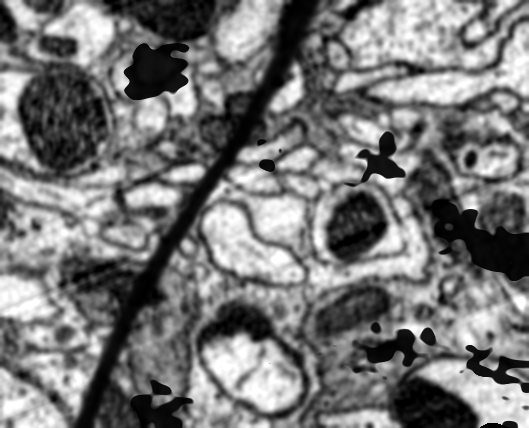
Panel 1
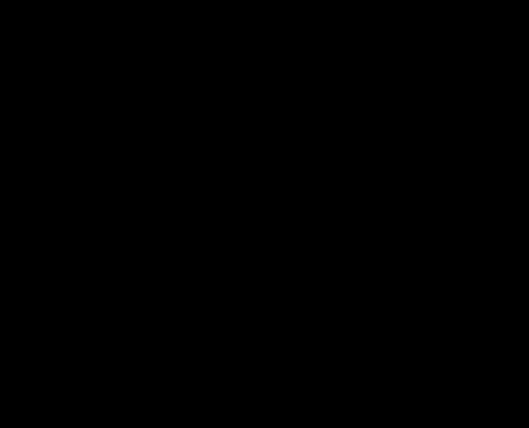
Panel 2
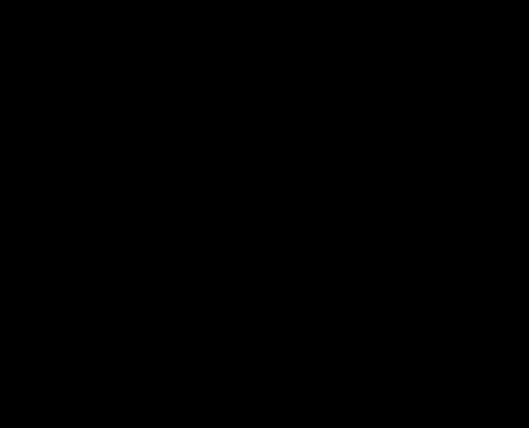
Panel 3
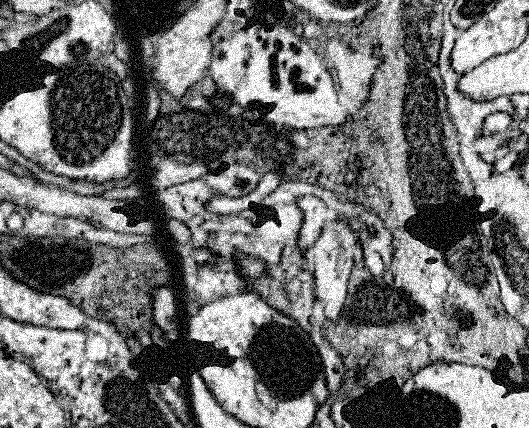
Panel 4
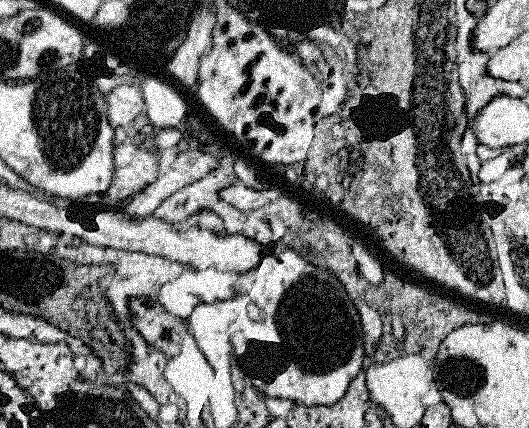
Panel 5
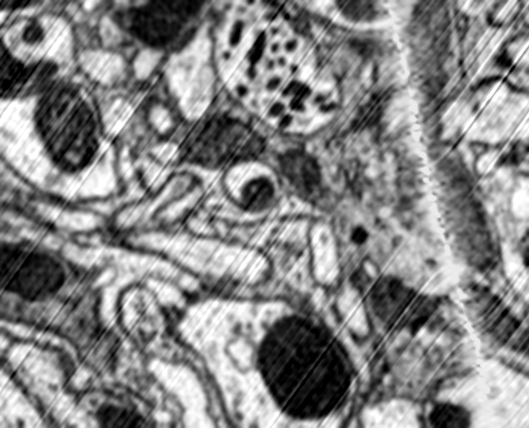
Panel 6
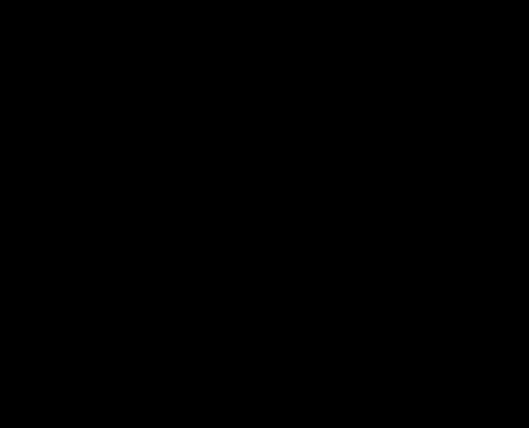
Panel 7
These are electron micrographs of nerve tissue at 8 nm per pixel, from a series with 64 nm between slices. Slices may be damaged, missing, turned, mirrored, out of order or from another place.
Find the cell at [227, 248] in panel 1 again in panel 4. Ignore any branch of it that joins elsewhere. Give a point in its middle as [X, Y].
[249, 267]

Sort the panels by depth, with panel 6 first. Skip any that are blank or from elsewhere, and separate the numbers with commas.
6, 5, 4, 1

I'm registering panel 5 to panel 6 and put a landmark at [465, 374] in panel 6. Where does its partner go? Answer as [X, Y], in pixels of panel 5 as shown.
[477, 326]

